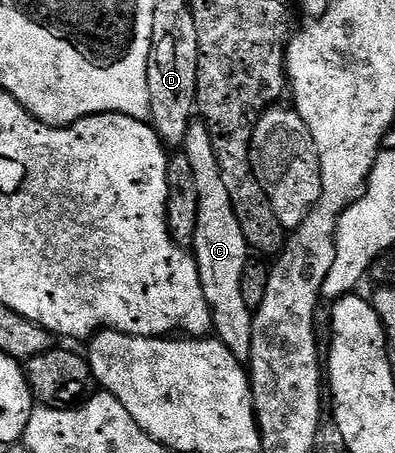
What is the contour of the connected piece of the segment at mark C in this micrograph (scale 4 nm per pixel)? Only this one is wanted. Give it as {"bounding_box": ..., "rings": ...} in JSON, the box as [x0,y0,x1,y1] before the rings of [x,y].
{"bounding_box":[181,123,253,363],"rings":[[[192,123],[181,149],[187,152],[186,168],[193,179],[197,195],[197,231],[193,256],[201,275],[205,299],[211,308],[213,333],[218,341],[229,347],[229,351],[233,351],[238,361],[247,363],[251,360],[253,343],[253,311],[245,307],[245,299],[241,299],[241,271],[245,271],[249,260],[249,246],[233,211],[233,199],[221,179],[221,167],[217,163],[217,155],[213,155],[213,139],[207,126]]]}

